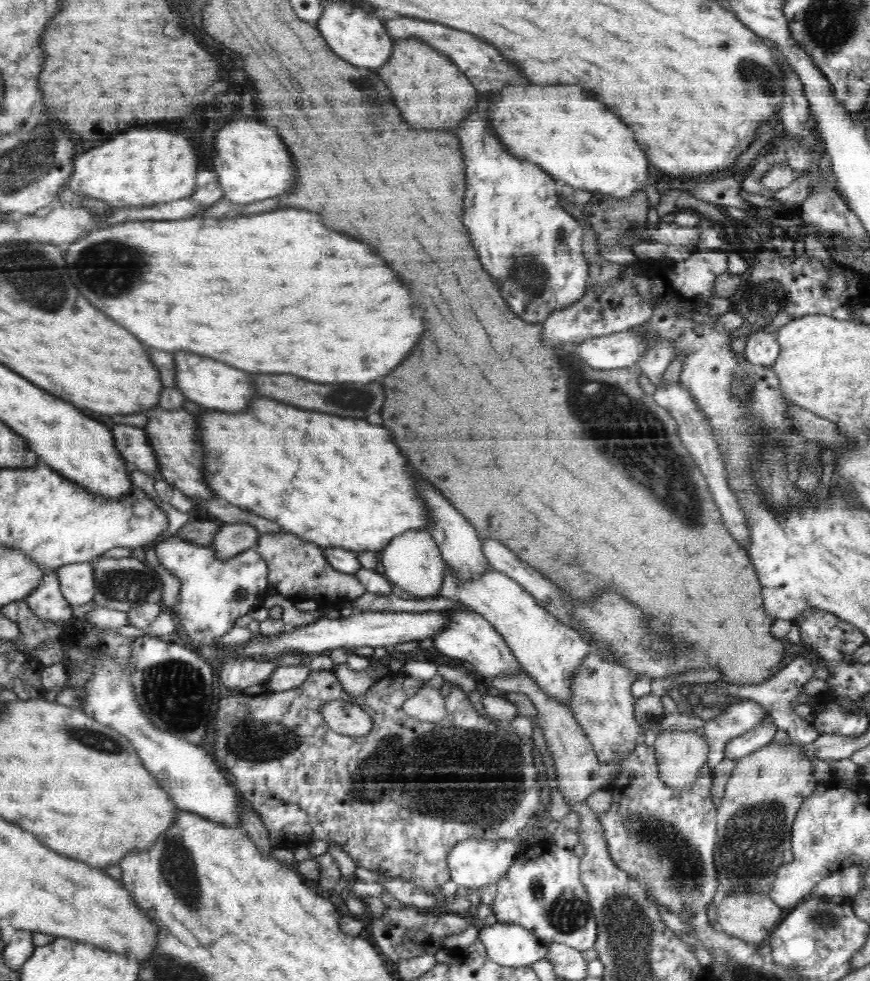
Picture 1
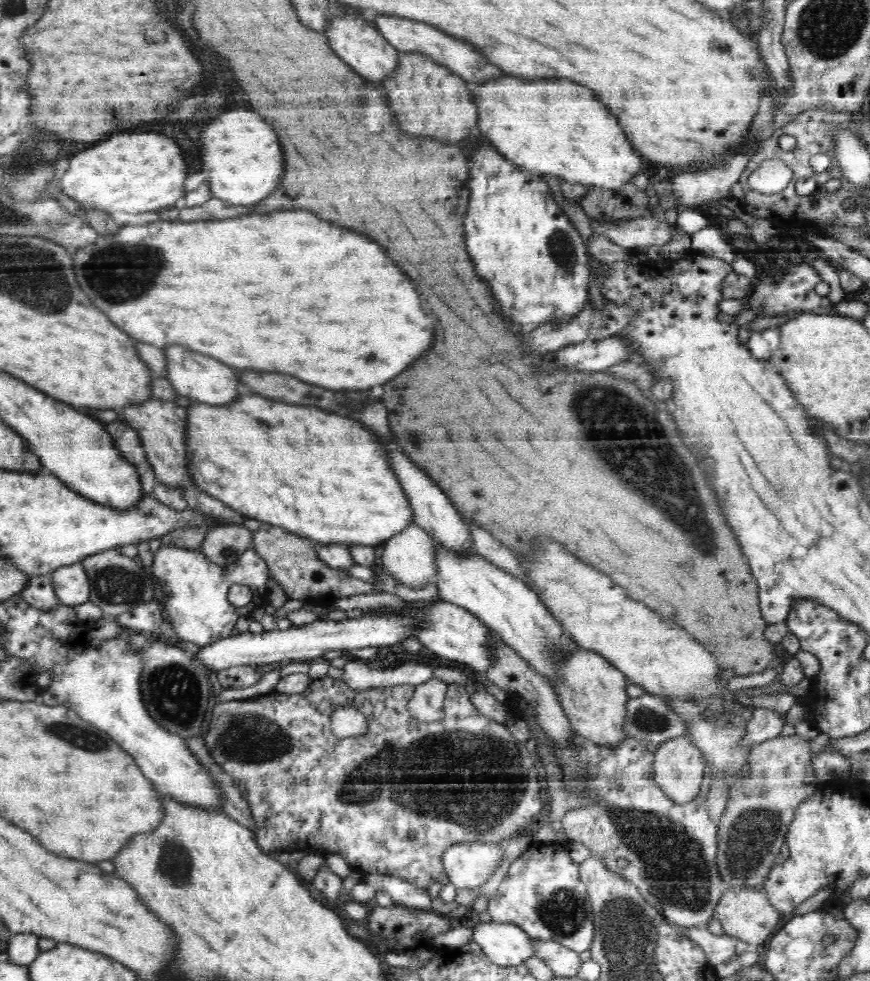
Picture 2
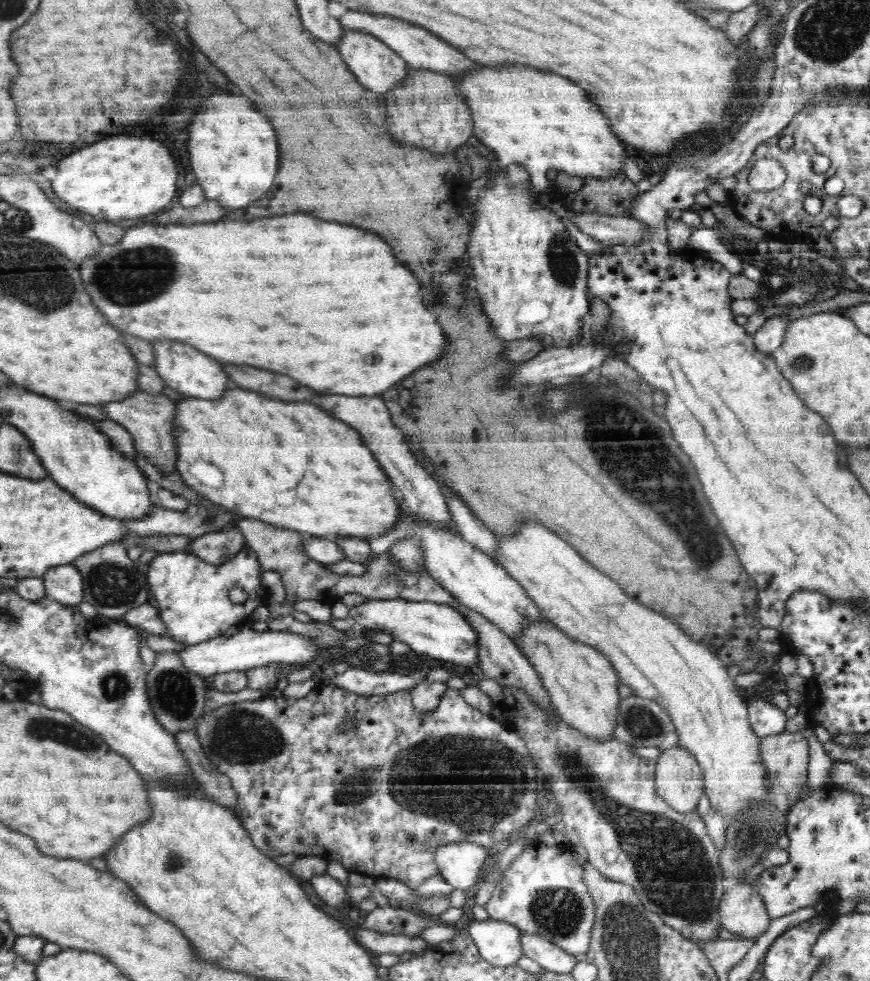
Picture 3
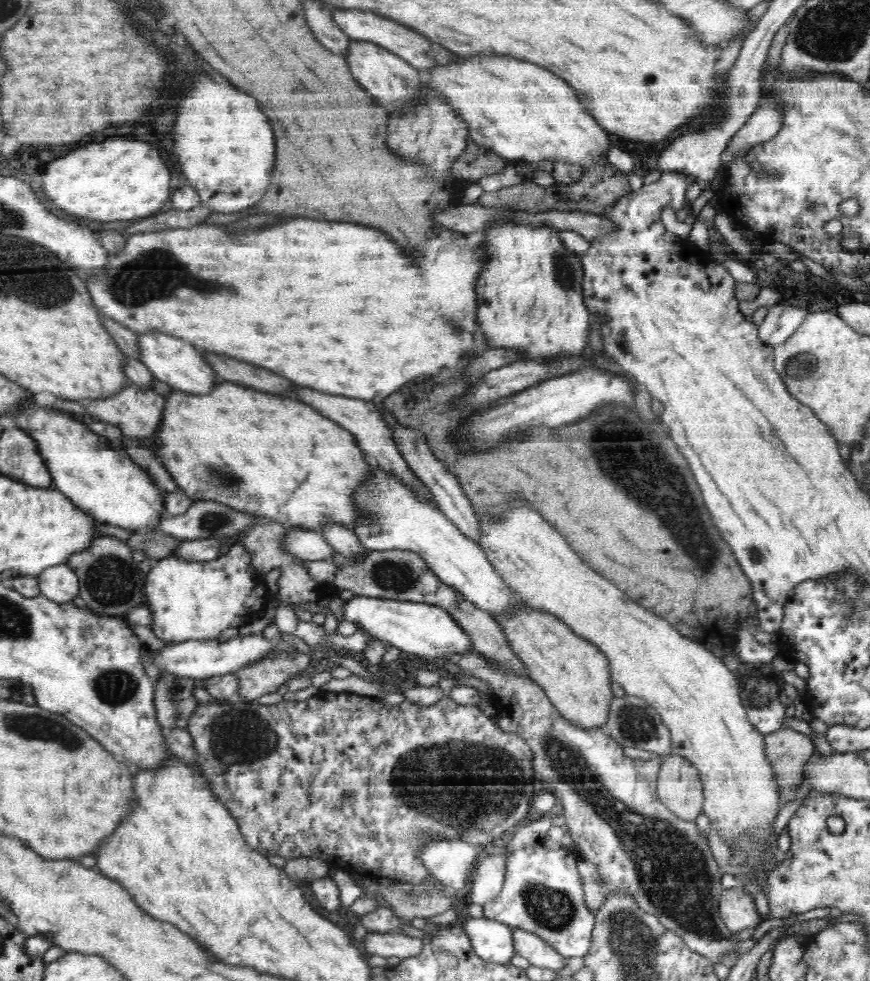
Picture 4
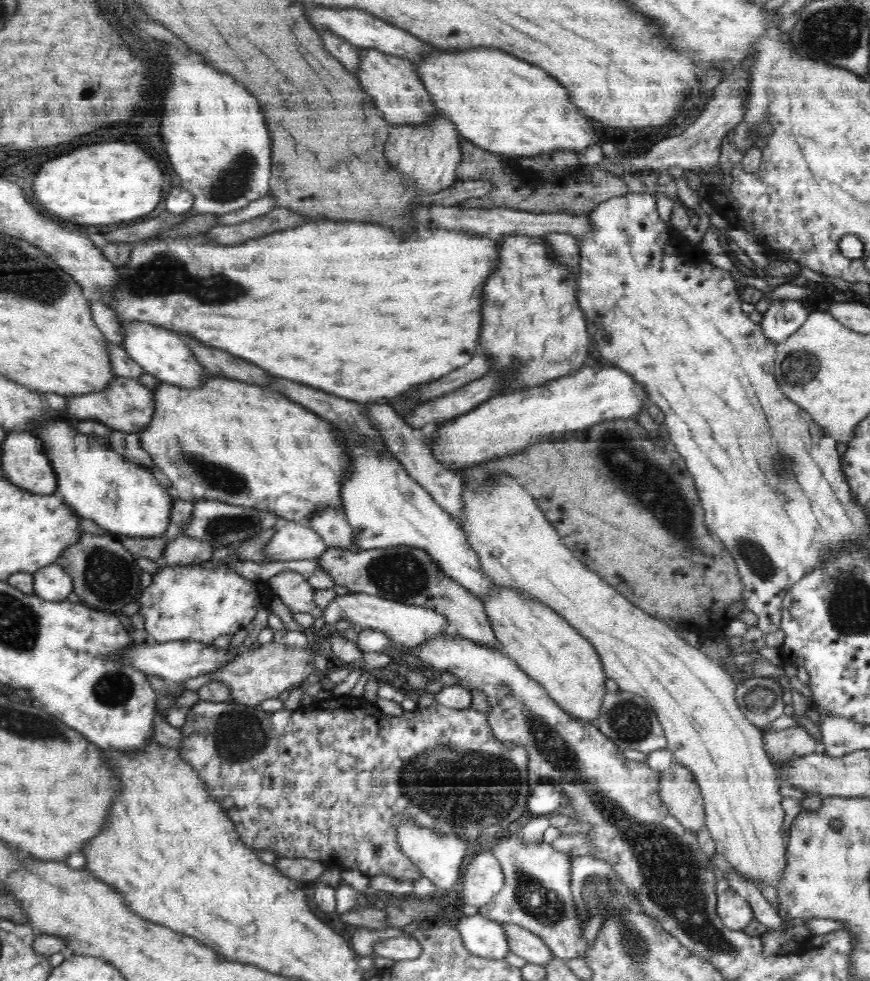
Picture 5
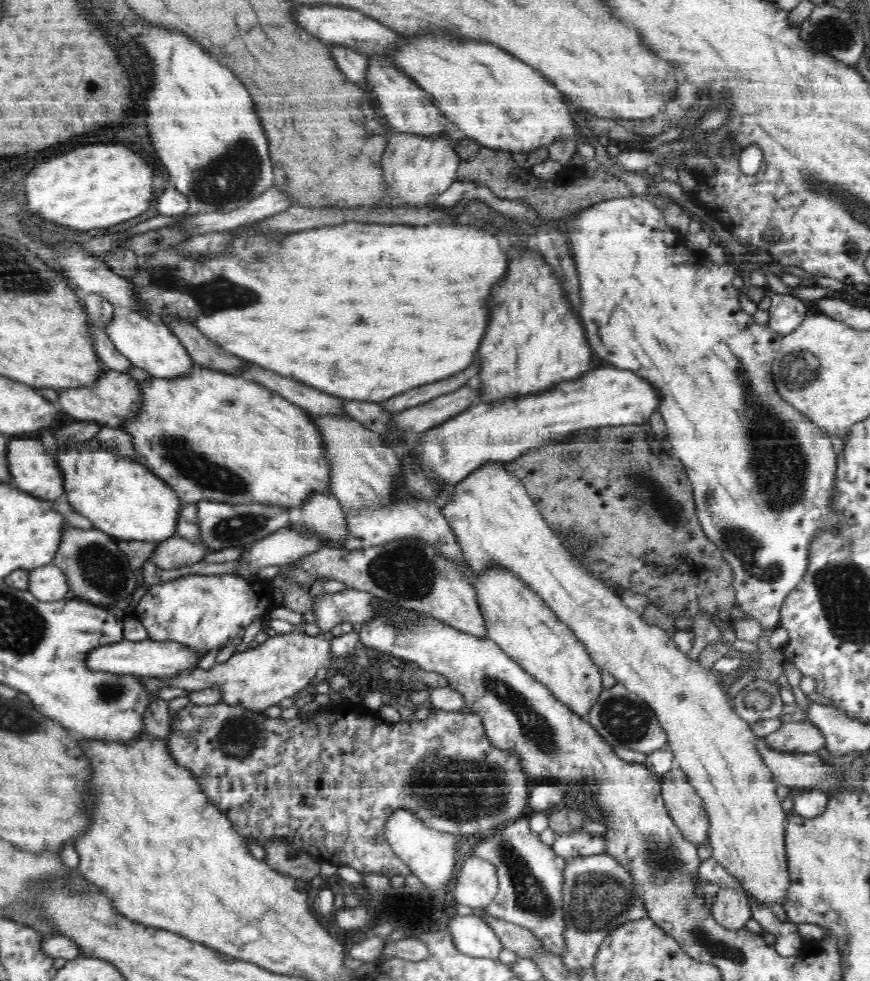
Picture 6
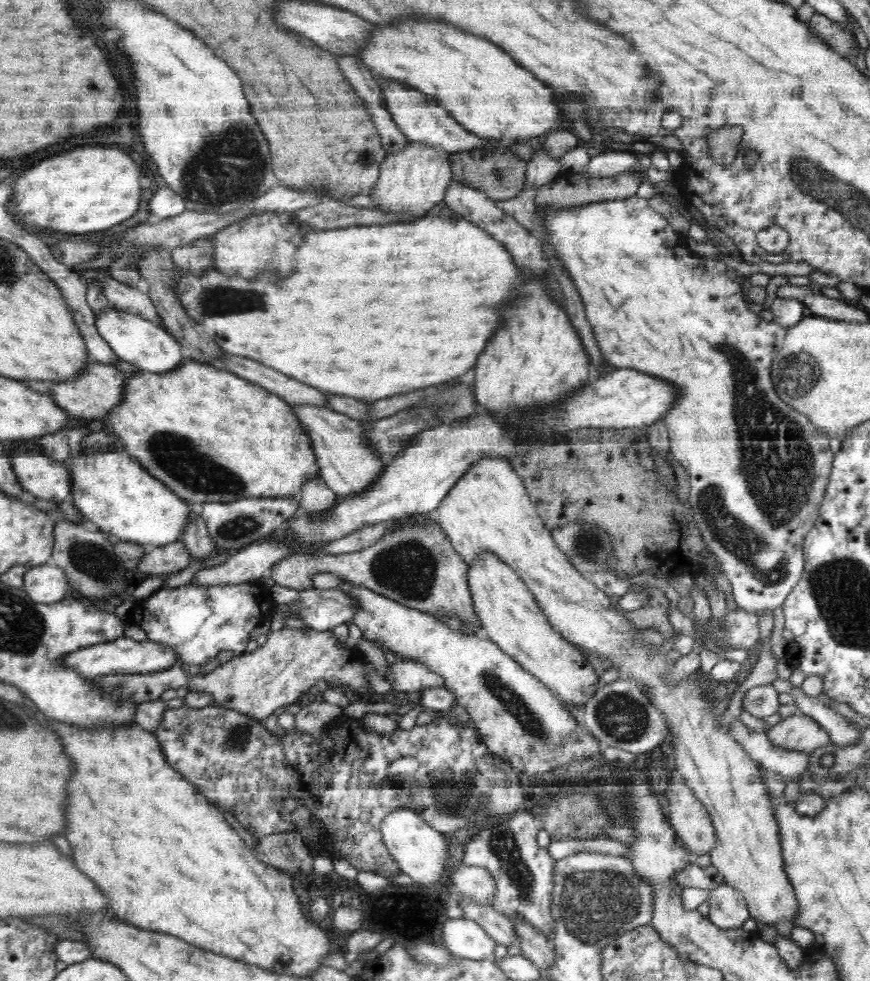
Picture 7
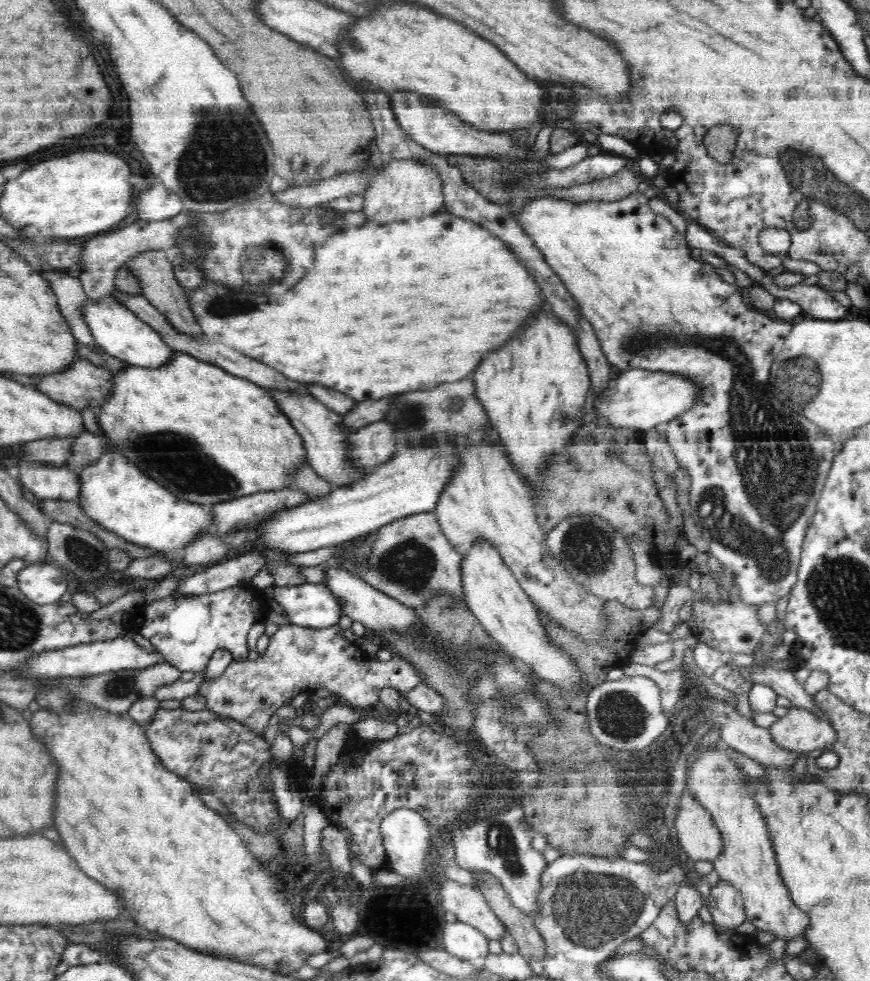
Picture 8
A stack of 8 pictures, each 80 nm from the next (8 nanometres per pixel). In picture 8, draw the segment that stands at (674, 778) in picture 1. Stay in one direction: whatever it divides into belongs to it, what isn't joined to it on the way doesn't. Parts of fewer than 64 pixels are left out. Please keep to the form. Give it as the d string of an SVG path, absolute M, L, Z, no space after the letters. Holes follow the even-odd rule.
M687 789L679 799L675 828L682 853L690 863L716 860L721 852L721 833L711 814Z

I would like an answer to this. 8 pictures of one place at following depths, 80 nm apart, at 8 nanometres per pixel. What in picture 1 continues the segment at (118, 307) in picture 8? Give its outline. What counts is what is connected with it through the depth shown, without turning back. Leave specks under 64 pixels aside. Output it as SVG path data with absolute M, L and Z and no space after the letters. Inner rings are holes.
M172 352L175 364L175 387L190 401L194 401L206 410L218 412L238 412L248 406L254 398L252 376L238 368L226 366L216 360L208 360L204 356L196 356L192 352Z

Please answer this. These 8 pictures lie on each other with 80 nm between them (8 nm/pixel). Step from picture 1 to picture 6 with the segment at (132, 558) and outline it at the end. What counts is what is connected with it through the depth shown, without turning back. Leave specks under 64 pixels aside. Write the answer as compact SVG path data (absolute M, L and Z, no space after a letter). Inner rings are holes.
M66 525L66 534L62 538L62 543L56 551L55 559L52 564L60 568L67 577L70 590L76 590L72 595L80 601L92 602L92 605L112 606L114 602L128 598L130 594L134 594L134 590L140 586L138 580L134 578L134 569L131 568L130 561L126 554L119 548L115 537L102 532L100 529L80 529Z

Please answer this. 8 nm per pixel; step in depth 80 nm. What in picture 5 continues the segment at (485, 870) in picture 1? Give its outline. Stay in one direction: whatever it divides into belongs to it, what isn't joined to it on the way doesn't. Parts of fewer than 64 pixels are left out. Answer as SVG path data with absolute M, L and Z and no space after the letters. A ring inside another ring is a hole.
M400 823L398 828L398 840L400 849L420 869L421 876L428 878L440 890L452 888L462 880L462 866L469 846L465 840L458 836L441 835L428 828L416 826L416 823Z

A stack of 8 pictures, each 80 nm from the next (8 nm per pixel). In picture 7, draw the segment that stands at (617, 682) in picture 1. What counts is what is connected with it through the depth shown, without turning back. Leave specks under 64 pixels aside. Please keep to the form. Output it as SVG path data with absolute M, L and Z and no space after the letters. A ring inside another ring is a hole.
M490 552L480 554L476 562L469 566L468 581L474 610L482 623L482 635L540 679L564 702L580 709L586 706L602 684L595 669L577 646L552 629L532 590L528 589L511 566Z

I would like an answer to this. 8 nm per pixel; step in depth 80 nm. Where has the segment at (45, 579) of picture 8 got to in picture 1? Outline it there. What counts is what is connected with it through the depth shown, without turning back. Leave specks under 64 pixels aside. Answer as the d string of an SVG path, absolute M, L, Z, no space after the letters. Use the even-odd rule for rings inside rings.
M90 562L61 566L55 571L60 591L72 607L93 601L96 592L95 570Z

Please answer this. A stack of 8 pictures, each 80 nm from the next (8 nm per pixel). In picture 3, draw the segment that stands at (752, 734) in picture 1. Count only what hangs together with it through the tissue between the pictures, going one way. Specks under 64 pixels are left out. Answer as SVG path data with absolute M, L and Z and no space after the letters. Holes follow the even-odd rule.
M758 688L752 694L746 694L744 699L752 732L760 739L785 731L785 712L770 702L772 696L773 693L766 689Z

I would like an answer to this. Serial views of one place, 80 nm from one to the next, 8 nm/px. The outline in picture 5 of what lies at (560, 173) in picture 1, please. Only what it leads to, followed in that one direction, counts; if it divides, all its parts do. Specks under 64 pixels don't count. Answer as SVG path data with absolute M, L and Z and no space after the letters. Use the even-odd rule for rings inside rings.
M476 48L476 52L439 49L431 54L419 62L412 62L420 81L429 93L433 106L455 124L461 136L480 149L510 158L532 158L552 151L572 151L577 156L580 151L598 144L596 129L570 102L566 88L562 88L542 68L490 48Z

